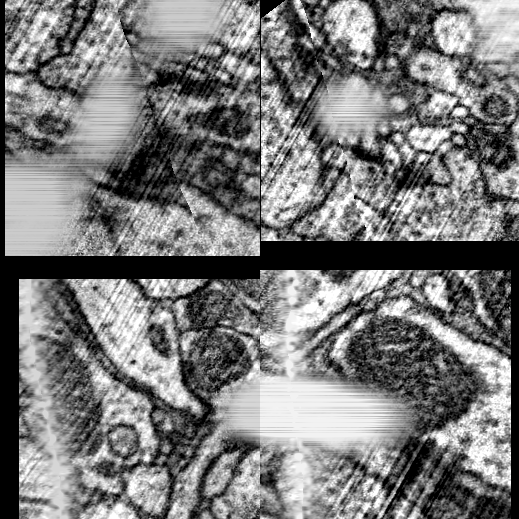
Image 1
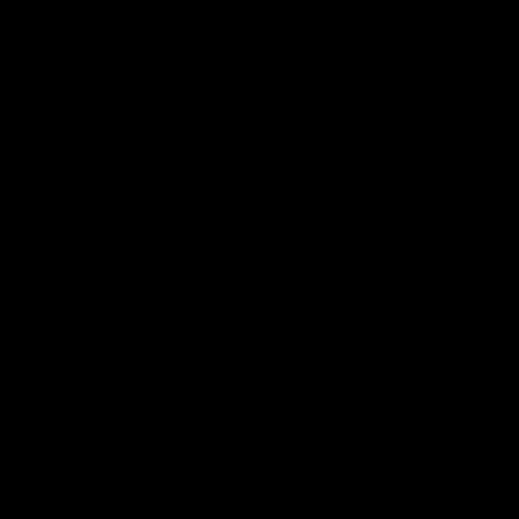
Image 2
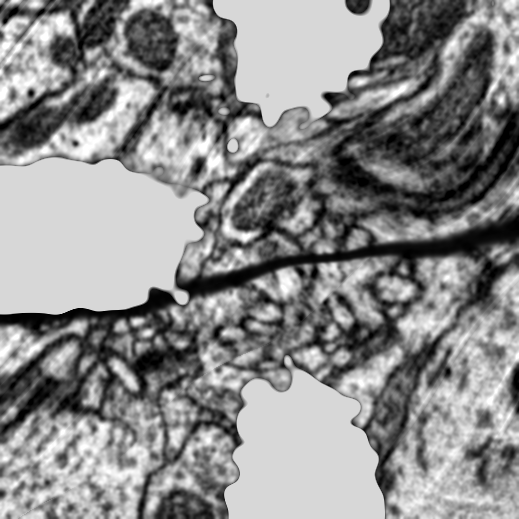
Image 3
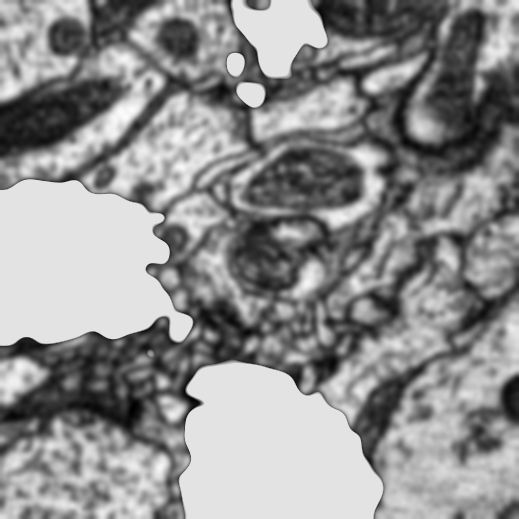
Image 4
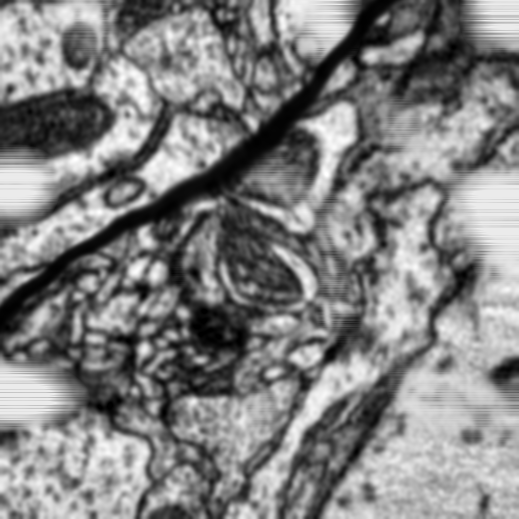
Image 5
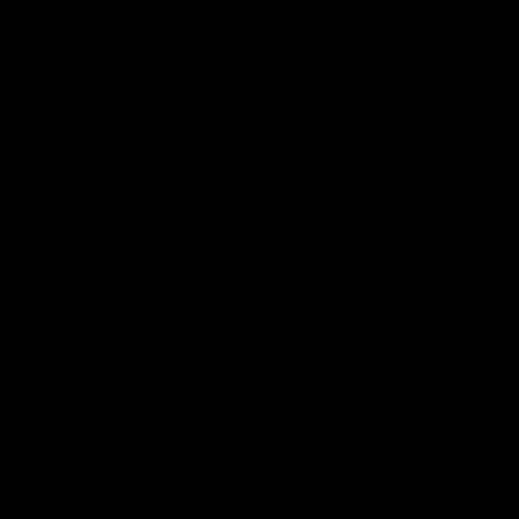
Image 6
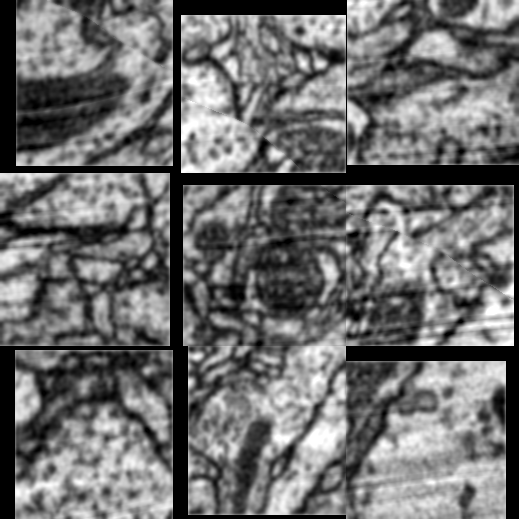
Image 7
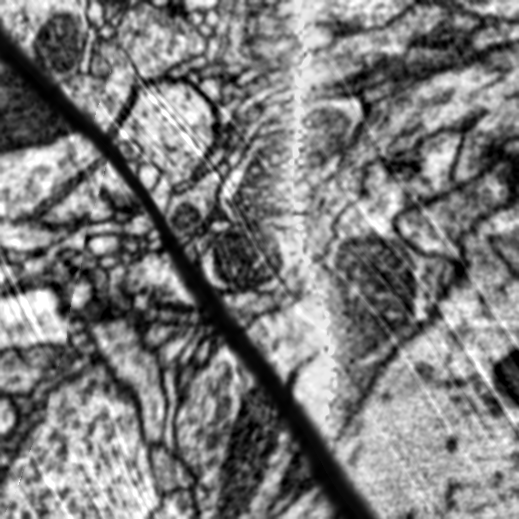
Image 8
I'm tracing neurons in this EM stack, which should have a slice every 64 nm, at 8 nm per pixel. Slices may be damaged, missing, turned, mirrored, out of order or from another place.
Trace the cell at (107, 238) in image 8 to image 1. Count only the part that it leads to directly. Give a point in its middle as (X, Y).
(439, 105)

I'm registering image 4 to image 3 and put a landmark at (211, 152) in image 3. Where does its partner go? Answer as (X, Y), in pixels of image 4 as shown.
(227, 131)

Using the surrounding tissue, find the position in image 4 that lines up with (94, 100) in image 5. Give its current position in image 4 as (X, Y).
(83, 86)

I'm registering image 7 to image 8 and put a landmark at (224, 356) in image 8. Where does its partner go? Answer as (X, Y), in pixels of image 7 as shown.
(226, 392)

